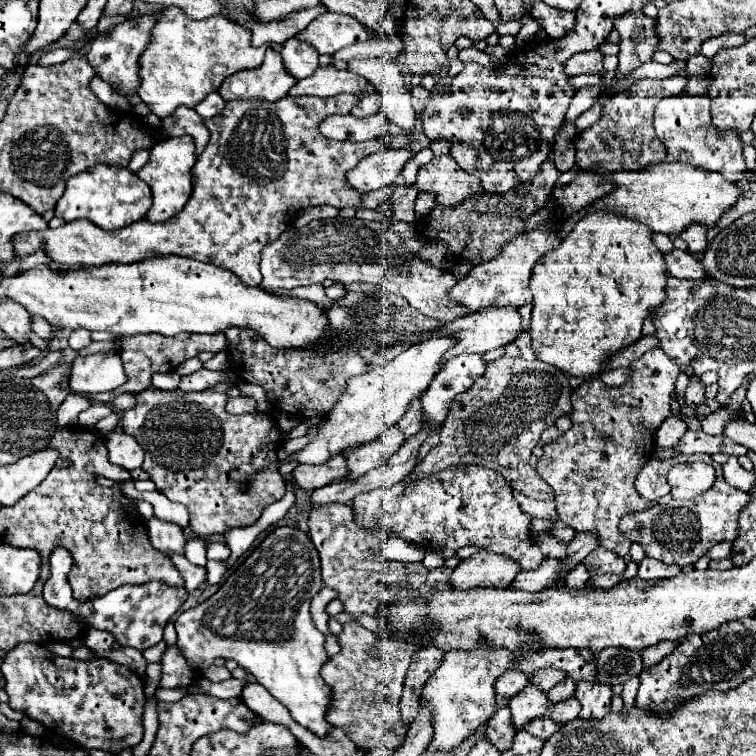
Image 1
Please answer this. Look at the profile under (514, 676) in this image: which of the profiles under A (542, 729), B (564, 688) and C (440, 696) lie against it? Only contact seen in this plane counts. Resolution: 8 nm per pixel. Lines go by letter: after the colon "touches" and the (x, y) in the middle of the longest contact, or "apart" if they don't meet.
A: apart
B: apart
C: touches (496, 680)

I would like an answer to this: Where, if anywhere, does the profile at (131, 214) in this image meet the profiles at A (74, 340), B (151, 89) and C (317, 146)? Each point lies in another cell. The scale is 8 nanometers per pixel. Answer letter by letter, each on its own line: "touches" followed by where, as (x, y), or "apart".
A: apart
B: apart
C: touches (103, 228)

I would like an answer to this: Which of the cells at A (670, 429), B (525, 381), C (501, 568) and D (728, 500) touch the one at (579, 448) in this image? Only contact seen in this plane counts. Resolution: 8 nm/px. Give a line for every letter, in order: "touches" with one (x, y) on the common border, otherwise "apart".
A: touches (658, 428)
B: touches (546, 482)
C: apart
D: touches (623, 516)

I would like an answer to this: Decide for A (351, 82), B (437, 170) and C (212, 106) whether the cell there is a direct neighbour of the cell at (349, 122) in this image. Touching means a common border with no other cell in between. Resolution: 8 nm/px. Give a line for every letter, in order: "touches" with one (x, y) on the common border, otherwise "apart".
A: apart
B: apart
C: apart

